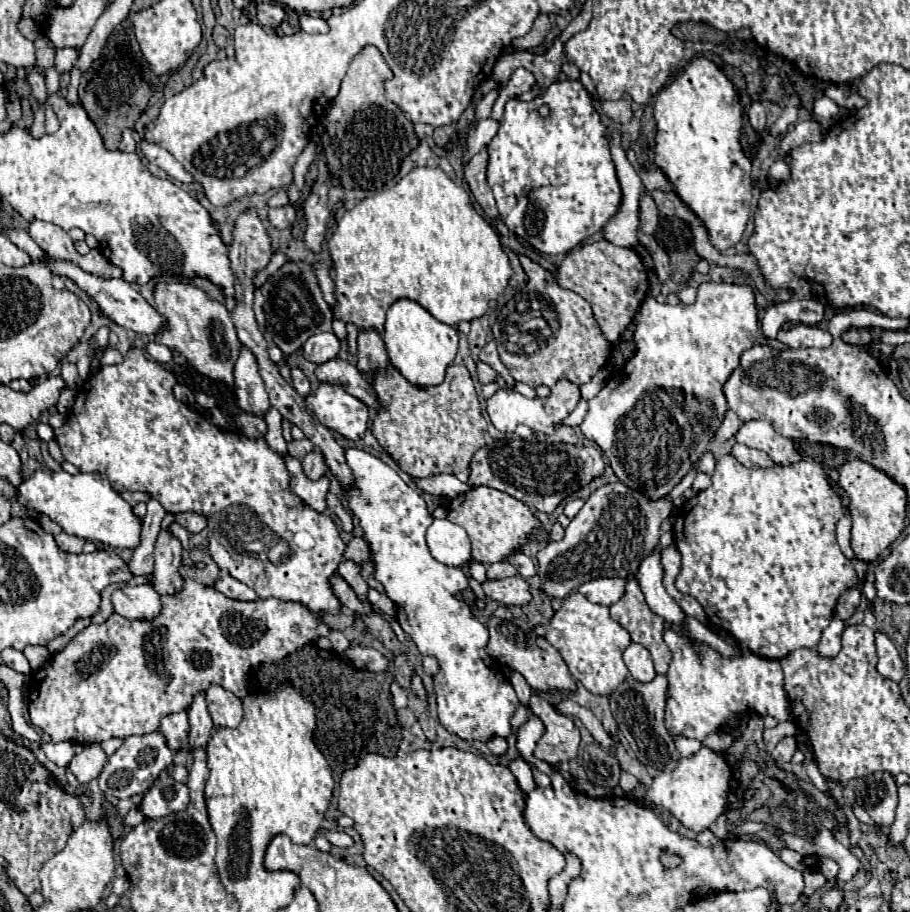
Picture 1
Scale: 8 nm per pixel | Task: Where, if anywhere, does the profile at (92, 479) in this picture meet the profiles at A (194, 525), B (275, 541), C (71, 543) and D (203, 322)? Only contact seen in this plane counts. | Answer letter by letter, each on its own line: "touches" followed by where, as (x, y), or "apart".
A: apart
B: touches (106, 476)
C: touches (73, 534)
D: apart

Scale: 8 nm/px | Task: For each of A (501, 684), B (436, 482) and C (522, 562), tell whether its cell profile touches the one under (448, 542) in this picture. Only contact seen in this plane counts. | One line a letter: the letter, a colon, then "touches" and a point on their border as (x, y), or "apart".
A: touches (430, 551)
B: apart
C: apart

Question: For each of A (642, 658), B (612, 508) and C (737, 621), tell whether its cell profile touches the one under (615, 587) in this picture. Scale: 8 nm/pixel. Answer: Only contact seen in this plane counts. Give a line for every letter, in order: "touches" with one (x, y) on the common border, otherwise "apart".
A: apart
B: touches (599, 578)
C: apart

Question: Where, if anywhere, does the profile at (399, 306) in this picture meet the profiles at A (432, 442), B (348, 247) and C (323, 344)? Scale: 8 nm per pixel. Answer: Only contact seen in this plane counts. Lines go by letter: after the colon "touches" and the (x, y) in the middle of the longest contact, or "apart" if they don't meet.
A: touches (417, 384)
B: touches (421, 305)
C: apart

